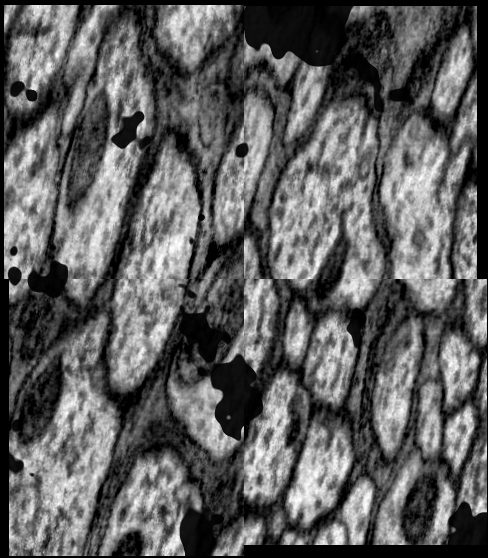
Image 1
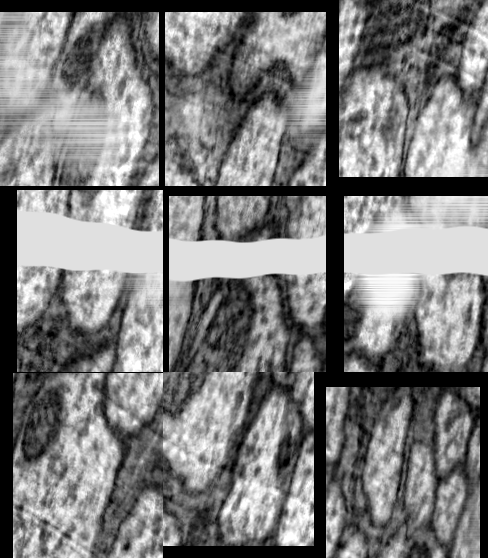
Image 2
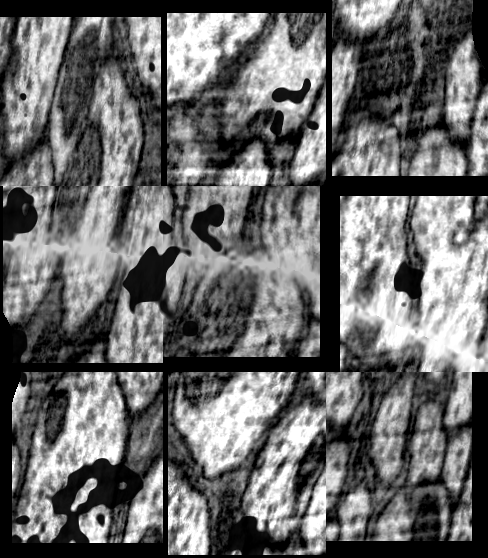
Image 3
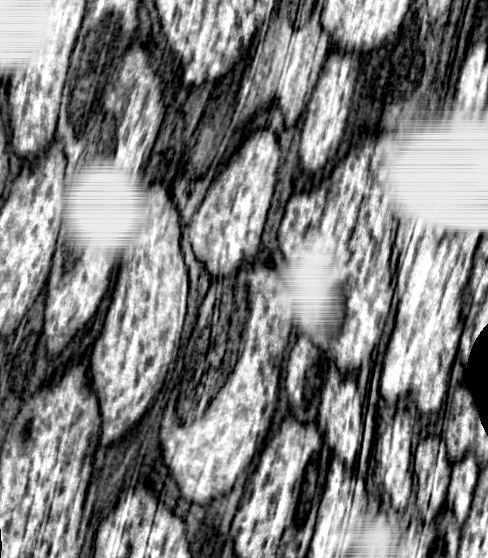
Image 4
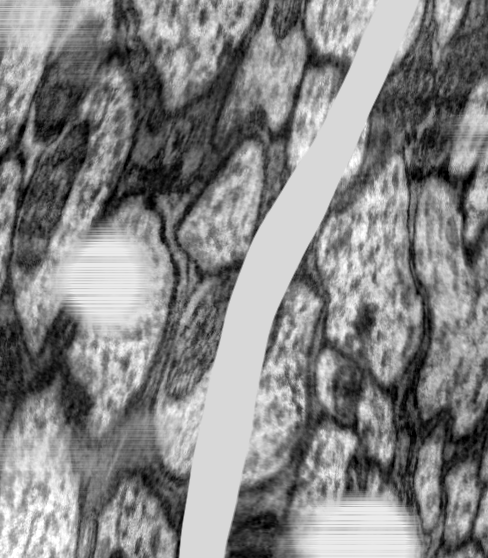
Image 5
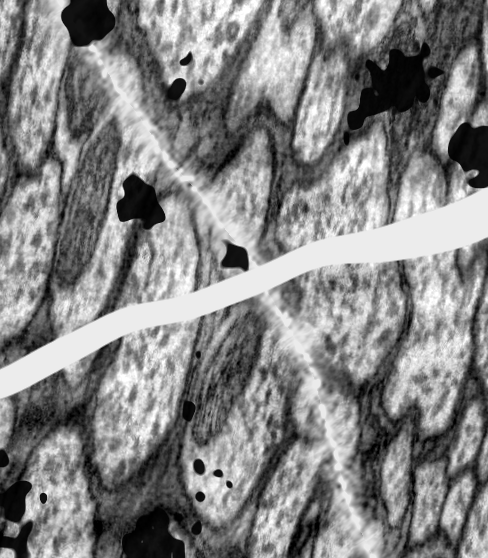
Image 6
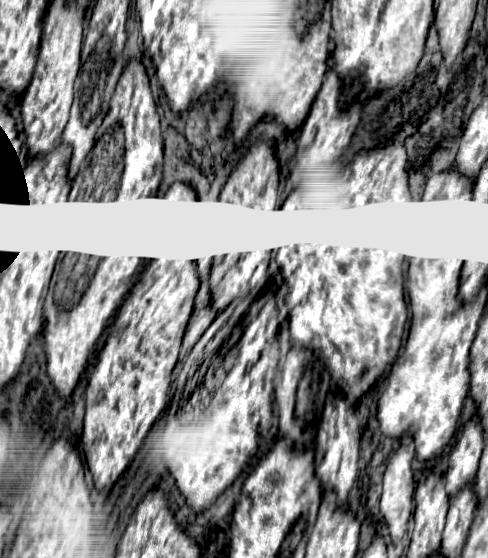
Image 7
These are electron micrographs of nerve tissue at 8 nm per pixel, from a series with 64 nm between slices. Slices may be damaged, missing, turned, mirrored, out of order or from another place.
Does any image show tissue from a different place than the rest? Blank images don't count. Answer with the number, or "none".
none

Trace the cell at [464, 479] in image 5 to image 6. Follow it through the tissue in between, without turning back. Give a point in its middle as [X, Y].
[431, 486]

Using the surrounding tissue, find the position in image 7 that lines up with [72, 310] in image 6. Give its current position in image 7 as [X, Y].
[65, 336]

